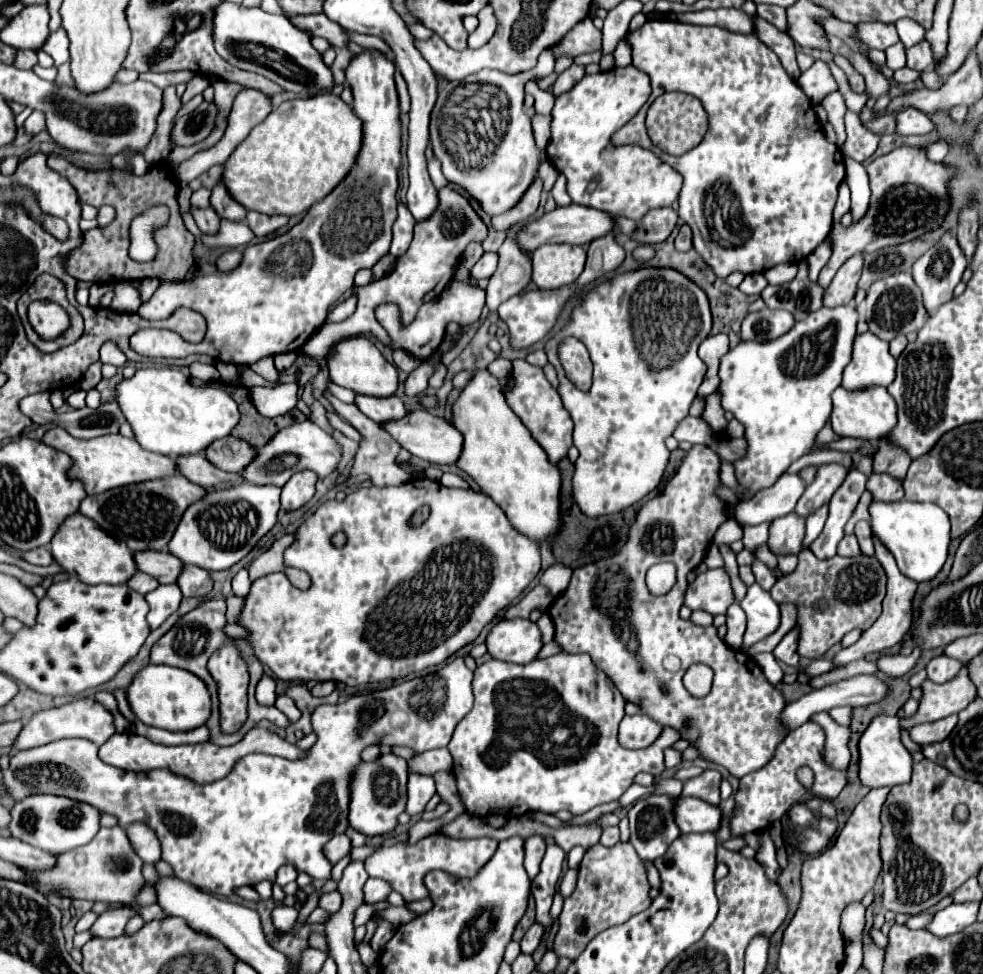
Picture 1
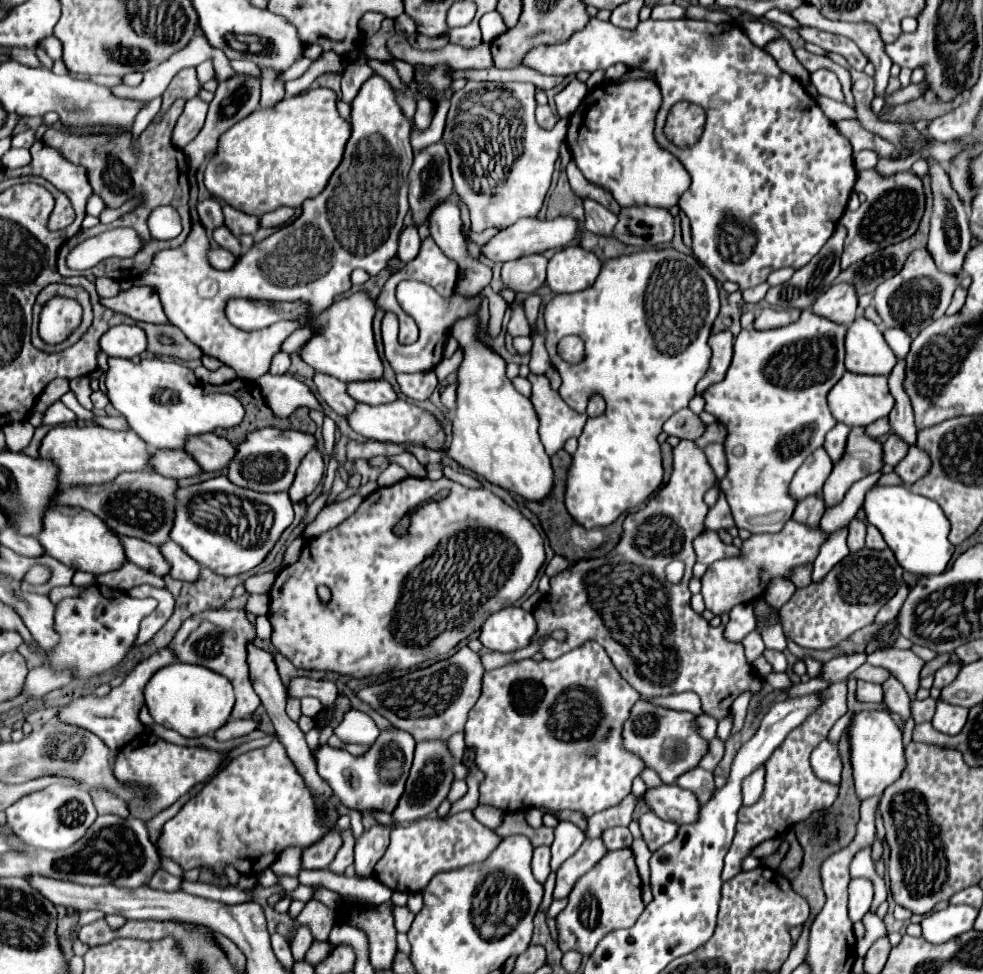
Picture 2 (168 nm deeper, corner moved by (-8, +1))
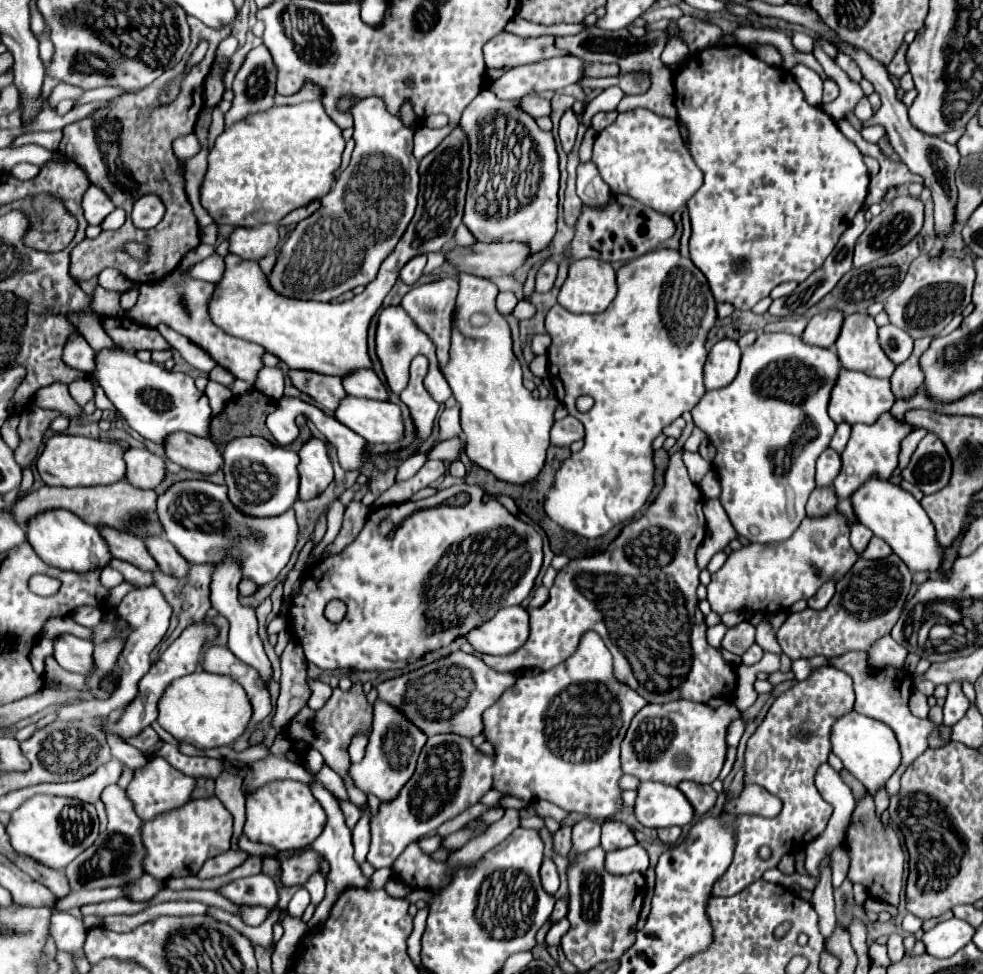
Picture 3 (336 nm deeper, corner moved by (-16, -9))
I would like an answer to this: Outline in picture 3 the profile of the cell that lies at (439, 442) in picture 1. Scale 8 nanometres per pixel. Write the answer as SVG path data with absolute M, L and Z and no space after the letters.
M346 396L334 416L360 434L368 444L394 444L404 438L402 410L392 402L372 402L368 398Z

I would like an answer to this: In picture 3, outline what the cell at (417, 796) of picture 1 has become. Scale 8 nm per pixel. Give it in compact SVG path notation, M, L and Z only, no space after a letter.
M438 734L424 744L418 768L398 794L396 802L380 804L378 816L370 820L372 844L368 862L378 868L388 868L404 852L408 842L416 842L422 836L434 832L442 822L464 812L476 804L484 792L492 788L492 756L480 754L468 738L456 734Z

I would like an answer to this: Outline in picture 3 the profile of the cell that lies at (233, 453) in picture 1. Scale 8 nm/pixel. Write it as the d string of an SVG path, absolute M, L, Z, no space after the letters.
M172 434L164 452L168 460L206 476L214 474L224 464L222 452L210 438L196 438L192 434Z

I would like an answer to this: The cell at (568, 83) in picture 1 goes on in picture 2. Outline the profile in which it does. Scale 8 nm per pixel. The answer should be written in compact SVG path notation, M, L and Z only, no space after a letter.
M572 80L560 94L556 94L556 110L560 118L570 118L572 112L580 106L586 96L586 84L580 80Z

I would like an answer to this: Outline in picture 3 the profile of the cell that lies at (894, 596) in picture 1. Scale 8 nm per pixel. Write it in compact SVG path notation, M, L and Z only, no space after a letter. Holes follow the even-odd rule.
M832 666L816 668L812 676L798 682L794 688L778 696L768 710L764 722L748 740L746 748L746 784L760 784L782 800L782 812L776 818L756 818L754 824L738 824L736 830L736 854L732 866L724 878L716 882L714 896L734 896L752 882L760 880L770 868L776 868L784 854L804 850L810 840L824 832L832 806L818 794L814 786L814 774L822 762L828 760L832 750L830 732L838 718L854 710L854 686L852 678ZM770 846L772 858L762 860L758 850Z

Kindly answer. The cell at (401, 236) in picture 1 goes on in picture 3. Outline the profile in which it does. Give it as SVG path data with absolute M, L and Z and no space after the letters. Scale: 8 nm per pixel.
M420 254L420 256L416 256L416 258L406 262L406 266L400 270L400 278L406 284L414 284L422 276L424 266L426 266L426 254Z

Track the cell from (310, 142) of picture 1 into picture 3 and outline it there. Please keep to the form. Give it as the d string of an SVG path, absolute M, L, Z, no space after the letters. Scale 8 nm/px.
M302 102L294 106L274 106L264 114L254 114L236 126L226 128L208 154L208 172L202 182L202 206L212 212L216 224L234 227L254 227L265 223L276 224L288 212L308 206L324 198L336 180L336 170L342 164L344 136L336 122L326 114L322 102Z

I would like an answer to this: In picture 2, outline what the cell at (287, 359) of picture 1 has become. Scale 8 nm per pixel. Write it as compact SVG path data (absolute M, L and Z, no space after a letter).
M278 352L278 354L274 354L268 372L270 374L284 374L288 370L288 366L290 366L290 356L284 352Z

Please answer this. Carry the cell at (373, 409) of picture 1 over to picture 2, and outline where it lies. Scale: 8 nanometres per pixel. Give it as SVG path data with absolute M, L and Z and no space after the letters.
M380 378L380 380L364 380L364 382L348 382L348 394L356 402L364 402L370 406L378 404L388 404L396 400L396 392L392 386Z

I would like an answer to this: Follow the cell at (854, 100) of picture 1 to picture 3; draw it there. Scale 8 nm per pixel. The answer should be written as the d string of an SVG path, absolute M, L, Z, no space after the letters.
M793 32L792 43L796 49L804 53L812 53L814 40L811 36L800 32Z

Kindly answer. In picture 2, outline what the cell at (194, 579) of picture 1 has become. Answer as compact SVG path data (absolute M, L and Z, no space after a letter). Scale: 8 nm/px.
M170 540L168 544L160 544L160 552L170 564L170 576L172 578L190 580L190 582L194 582L198 578L200 564L196 560L192 560L176 542Z

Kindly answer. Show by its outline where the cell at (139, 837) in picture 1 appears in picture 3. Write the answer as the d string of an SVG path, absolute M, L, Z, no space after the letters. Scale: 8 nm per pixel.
M262 872L248 876L248 878L238 878L218 888L216 892L220 892L224 898L228 898L234 904L276 908L276 902L278 902L278 888L274 880Z

